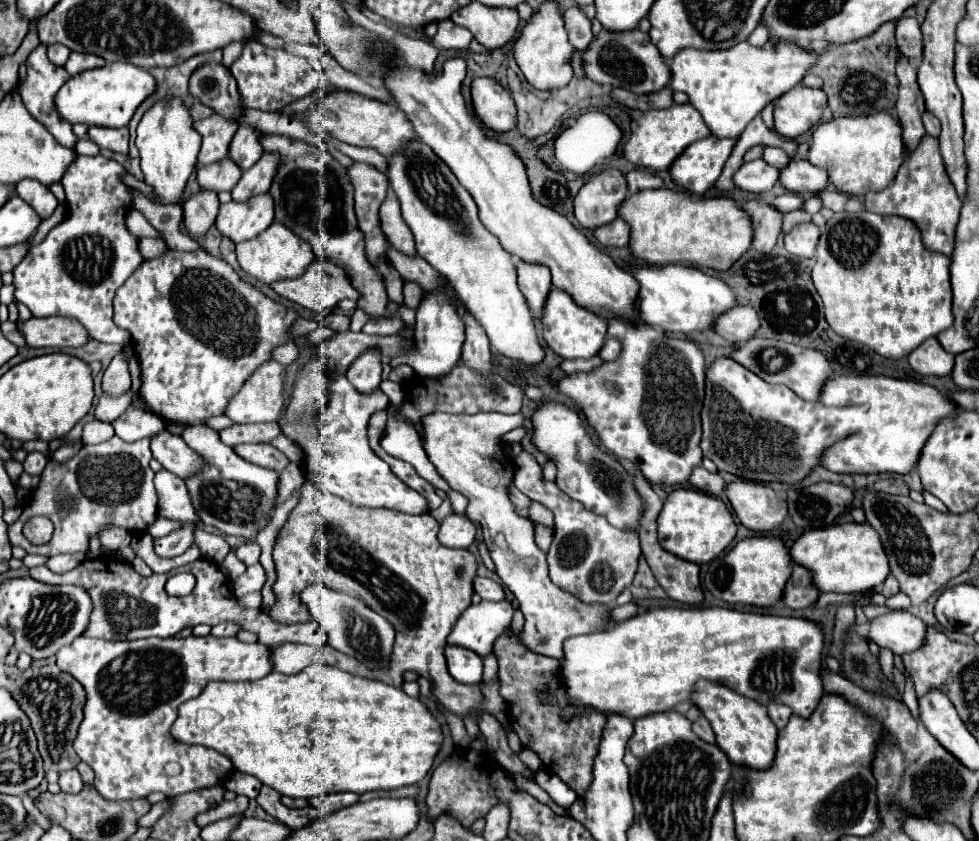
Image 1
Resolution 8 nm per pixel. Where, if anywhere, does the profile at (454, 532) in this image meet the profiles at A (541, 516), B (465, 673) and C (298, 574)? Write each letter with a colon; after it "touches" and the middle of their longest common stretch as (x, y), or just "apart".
A: apart
B: apart
C: touches (444, 544)

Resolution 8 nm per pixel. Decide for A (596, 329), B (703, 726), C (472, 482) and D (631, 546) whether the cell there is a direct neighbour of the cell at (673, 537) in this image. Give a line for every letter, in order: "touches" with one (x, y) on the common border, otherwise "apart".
A: apart
B: apart
C: apart
D: apart

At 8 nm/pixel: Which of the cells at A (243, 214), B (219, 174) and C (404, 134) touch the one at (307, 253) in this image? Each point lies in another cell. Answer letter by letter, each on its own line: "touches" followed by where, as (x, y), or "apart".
A: touches (255, 236)
B: apart
C: apart

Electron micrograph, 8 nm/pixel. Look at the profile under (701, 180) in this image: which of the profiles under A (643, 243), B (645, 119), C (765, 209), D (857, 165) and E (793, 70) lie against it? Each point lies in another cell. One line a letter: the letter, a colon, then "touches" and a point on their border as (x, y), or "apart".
A: touches (690, 195)
B: touches (684, 148)
C: apart
D: apart
E: touches (721, 138)

